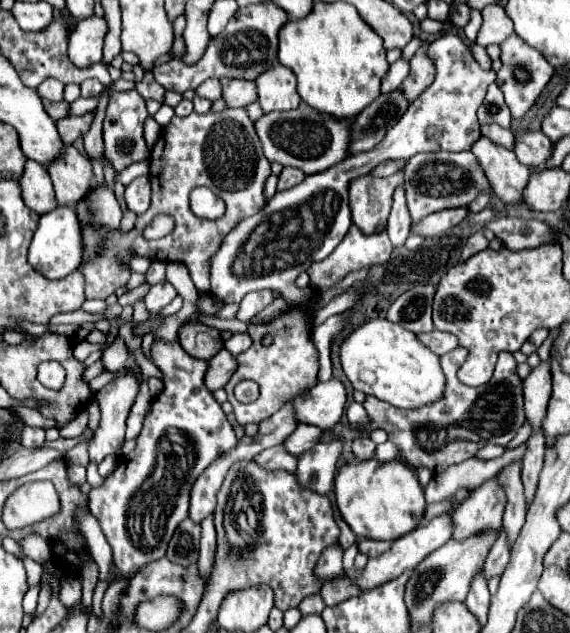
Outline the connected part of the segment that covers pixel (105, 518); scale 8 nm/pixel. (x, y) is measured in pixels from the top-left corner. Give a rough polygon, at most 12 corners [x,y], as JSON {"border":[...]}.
{"border":[[155,339],[165,389],[89,491],[121,577],[161,557],[237,445],[208,362]]}

